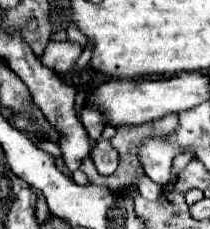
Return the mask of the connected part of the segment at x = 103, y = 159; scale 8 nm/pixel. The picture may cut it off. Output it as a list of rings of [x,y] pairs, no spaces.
[[[99,139],[99,143],[93,147],[91,159],[101,175],[111,175],[119,165],[119,153],[105,139]]]

